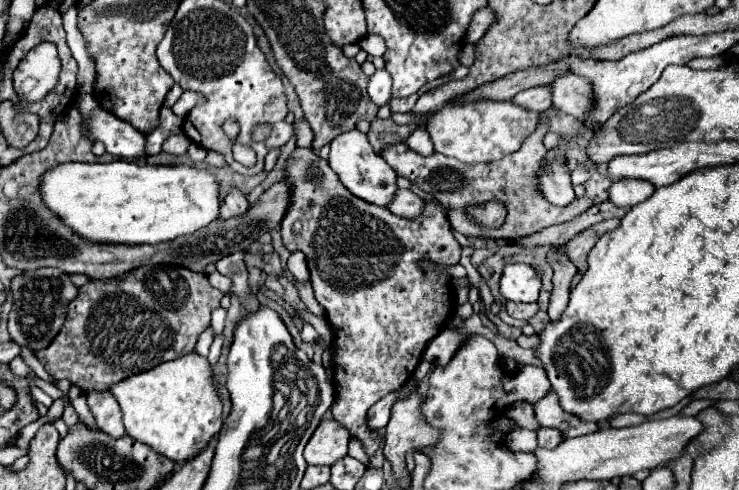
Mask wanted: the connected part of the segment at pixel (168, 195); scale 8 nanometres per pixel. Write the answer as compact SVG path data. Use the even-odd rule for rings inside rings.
M114 160L108 164L70 162L48 170L42 176L40 192L44 204L56 212L78 236L92 242L108 244L158 244L174 240L176 236L192 234L218 218L220 208L220 182L206 170L192 164L136 164Z

